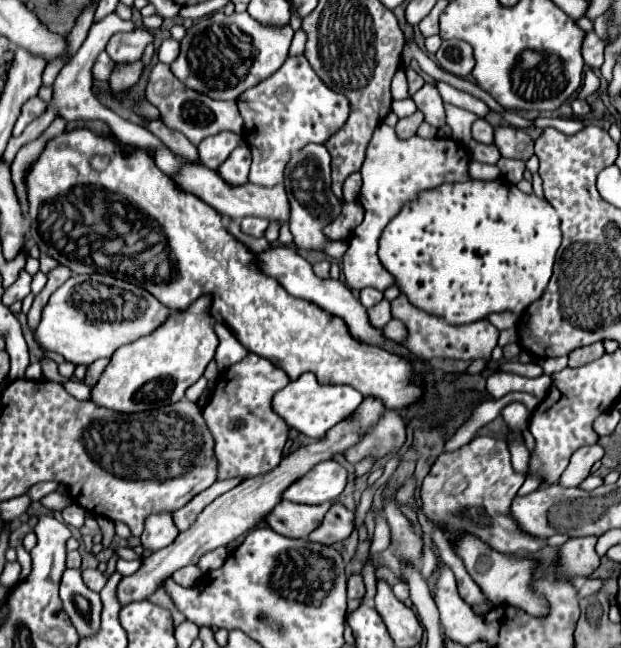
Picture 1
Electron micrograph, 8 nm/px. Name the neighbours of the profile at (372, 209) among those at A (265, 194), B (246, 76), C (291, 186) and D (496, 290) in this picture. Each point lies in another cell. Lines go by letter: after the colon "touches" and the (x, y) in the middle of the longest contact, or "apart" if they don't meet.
A: apart
B: apart
C: touches (345, 253)
D: touches (397, 213)

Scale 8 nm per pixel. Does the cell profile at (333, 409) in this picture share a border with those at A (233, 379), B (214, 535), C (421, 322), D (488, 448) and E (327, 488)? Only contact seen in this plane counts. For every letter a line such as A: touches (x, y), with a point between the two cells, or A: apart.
A: touches (273, 410)
B: touches (332, 428)
C: apart
D: apart
E: apart

